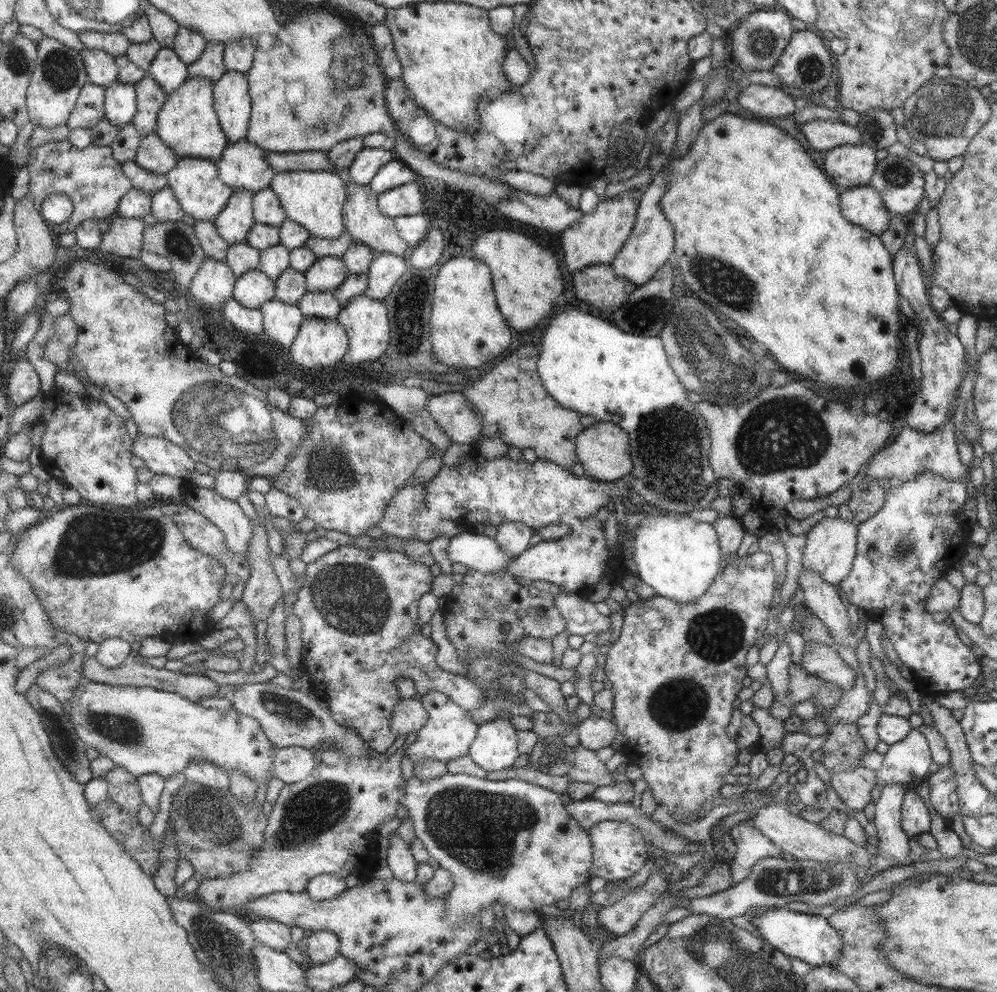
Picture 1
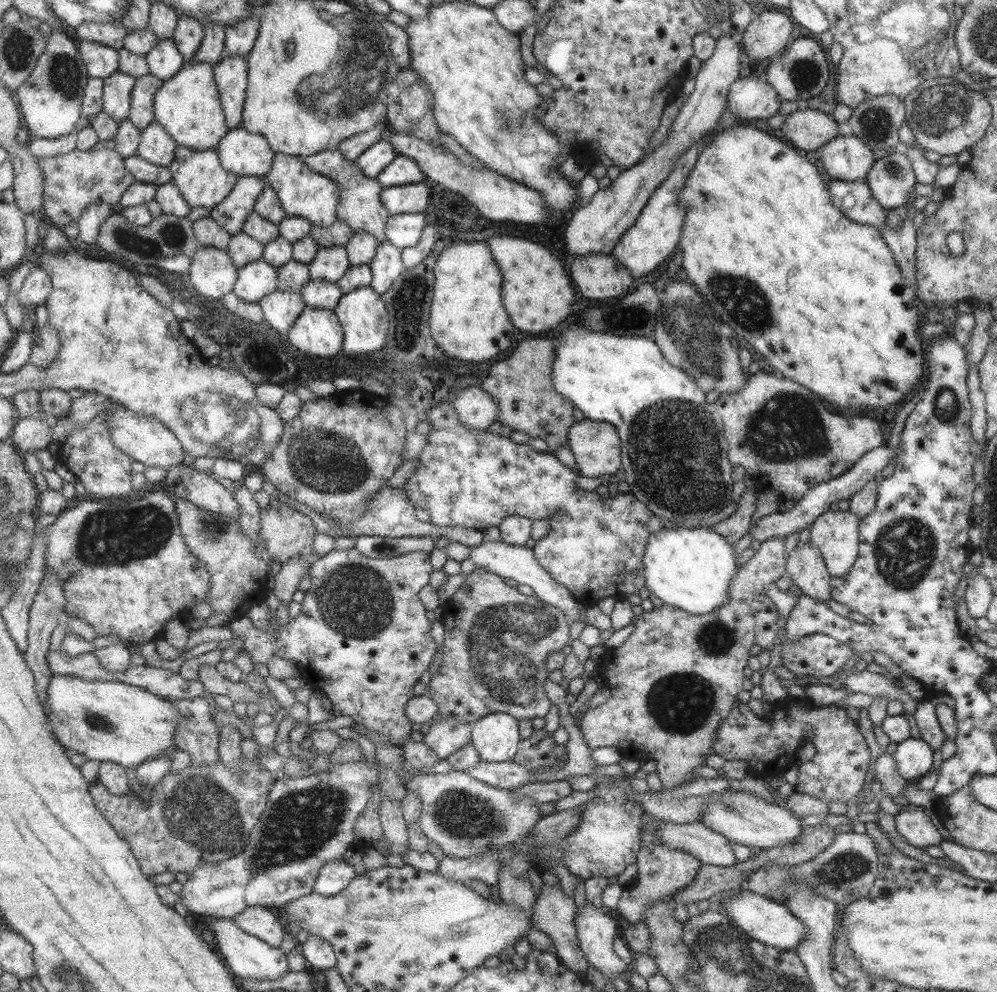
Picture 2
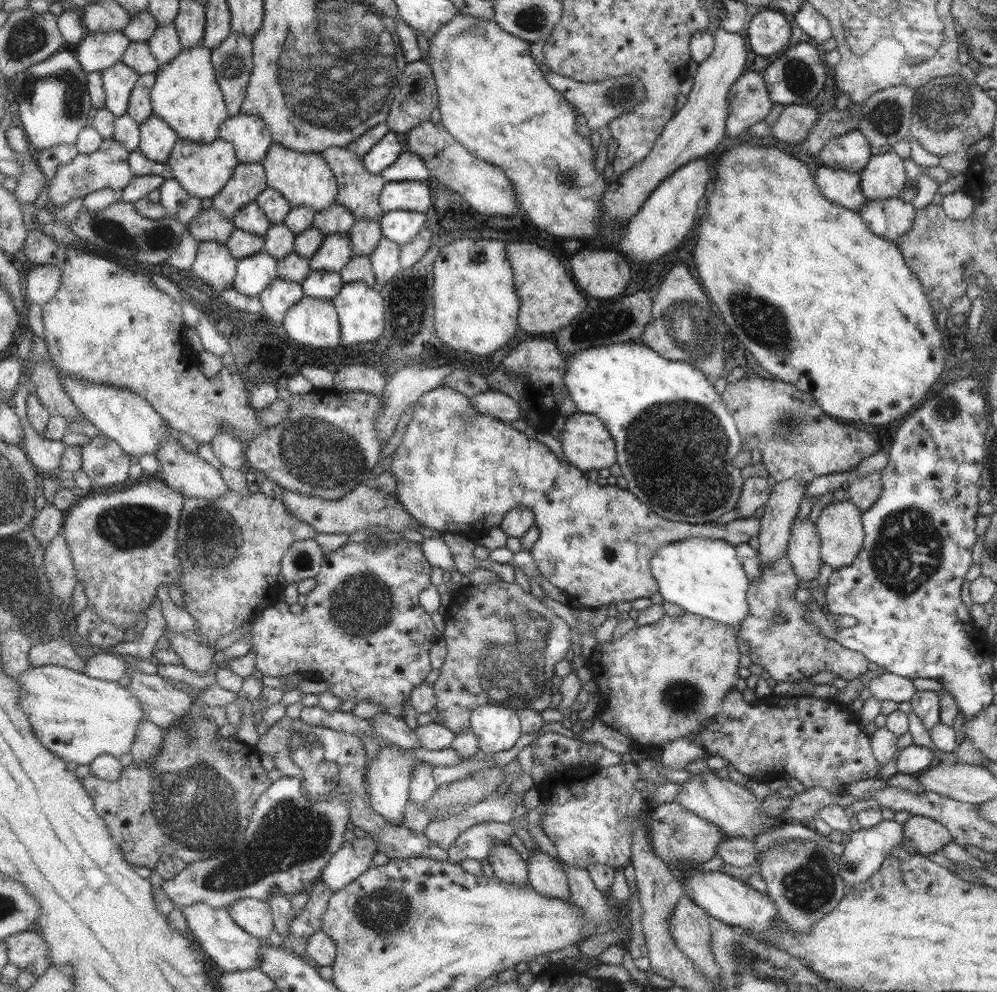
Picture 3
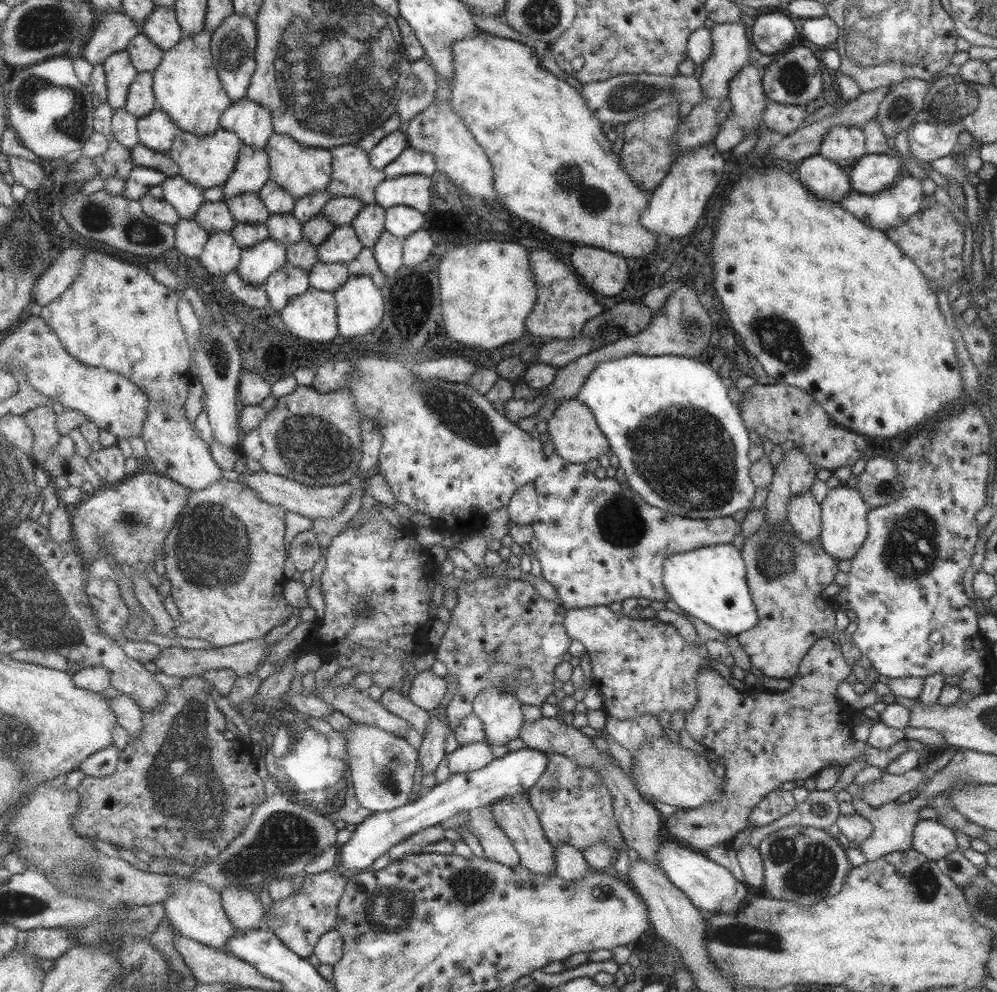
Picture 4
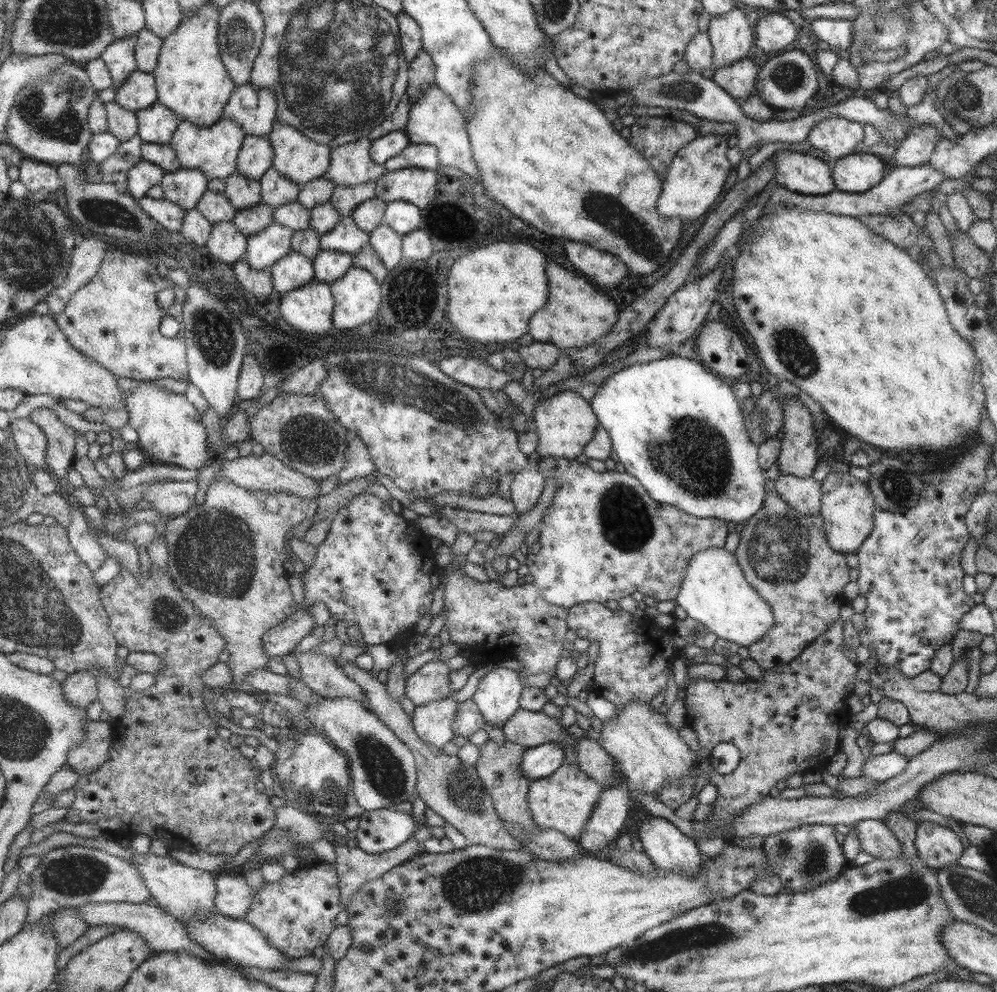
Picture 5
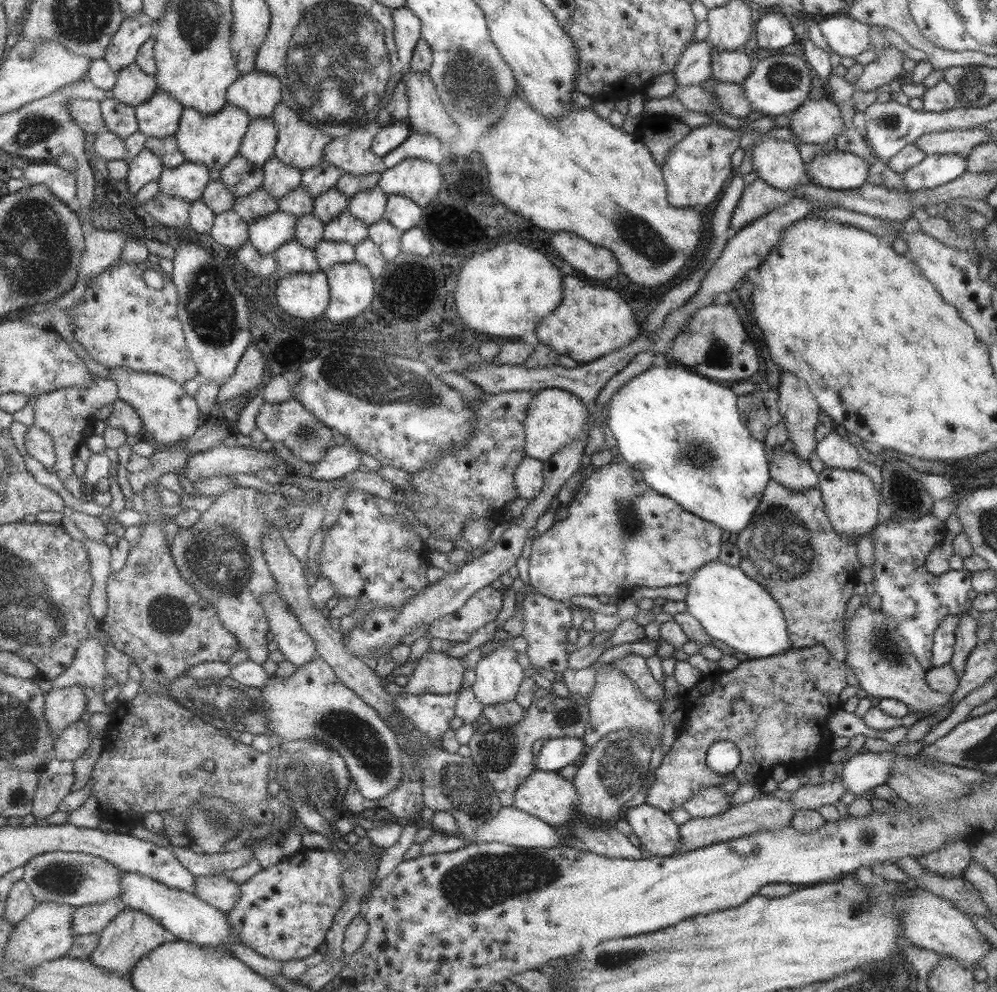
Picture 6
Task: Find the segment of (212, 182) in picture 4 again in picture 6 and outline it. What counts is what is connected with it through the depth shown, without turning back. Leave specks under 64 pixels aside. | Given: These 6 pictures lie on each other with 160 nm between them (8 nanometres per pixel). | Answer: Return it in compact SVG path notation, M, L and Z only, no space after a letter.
M228 103L217 114L206 115L195 107L187 107L182 114L180 130L176 134L178 148L183 152L187 162L203 164L209 169L221 171L229 166L229 162L240 155L243 140L249 132L253 118L250 114L237 105Z

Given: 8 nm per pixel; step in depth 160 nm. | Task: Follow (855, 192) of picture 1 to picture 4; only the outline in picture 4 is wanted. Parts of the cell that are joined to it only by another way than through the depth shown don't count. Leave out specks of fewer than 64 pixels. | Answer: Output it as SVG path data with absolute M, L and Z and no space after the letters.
M821 155L809 156L797 166L797 179L817 199L839 203L852 191L847 170Z

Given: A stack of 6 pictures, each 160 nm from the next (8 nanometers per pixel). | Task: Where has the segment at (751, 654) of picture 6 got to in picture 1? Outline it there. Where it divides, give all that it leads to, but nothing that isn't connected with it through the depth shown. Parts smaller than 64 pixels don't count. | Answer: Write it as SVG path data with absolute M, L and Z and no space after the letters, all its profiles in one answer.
M647 512L644 520L638 524L636 534L634 534L634 552L631 552L632 560L637 569L636 576L651 586L655 595L669 598L679 604L695 602L703 593L710 588L714 582L715 574L719 572L719 562L721 553L718 535L714 527L709 525L705 518L697 519L685 516L655 515Z

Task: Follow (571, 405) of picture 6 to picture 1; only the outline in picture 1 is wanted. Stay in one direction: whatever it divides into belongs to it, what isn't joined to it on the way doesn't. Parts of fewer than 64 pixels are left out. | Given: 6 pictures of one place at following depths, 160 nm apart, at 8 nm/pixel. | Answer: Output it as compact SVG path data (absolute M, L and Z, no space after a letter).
M596 422L578 432L574 438L574 446L577 448L577 461L581 463L584 474L591 479L611 482L630 474L629 435L618 425L611 422Z

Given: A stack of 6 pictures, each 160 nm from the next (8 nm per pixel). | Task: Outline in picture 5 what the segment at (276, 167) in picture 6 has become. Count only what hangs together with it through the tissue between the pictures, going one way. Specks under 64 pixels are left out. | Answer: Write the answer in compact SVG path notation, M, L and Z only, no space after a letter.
M274 167L262 179L263 203L279 208L296 202L299 199L302 187L281 175Z

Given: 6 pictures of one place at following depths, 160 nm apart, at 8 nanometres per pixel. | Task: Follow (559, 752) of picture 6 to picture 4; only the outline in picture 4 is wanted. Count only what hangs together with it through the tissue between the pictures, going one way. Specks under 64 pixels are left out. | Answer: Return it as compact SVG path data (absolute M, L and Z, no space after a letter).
M518 749L516 752L508 752L502 758L495 758L490 764L487 764L484 768L479 768L479 770L449 775L444 782L424 790L419 798L395 810L372 813L365 822L357 825L349 841L338 847L336 866L340 864L346 869L360 870L360 872L361 870L369 870L371 864L377 858L388 854L395 844L409 838L412 834L421 832L424 828L438 825L439 822L449 818L449 816L453 816L453 814L459 814L461 811L476 809L480 806L489 806L497 799L523 793L530 789L538 781L538 778L543 775L543 771L547 768L546 756L547 754L532 749Z

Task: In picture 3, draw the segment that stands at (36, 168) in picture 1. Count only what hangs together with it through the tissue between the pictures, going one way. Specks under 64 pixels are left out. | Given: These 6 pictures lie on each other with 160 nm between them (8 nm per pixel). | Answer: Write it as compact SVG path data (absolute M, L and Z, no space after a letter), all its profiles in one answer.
M114 138L104 139L101 149L92 154L79 154L75 160L59 167L55 179L49 186L49 207L60 209L79 198L93 195L96 190L113 188L118 191L127 189L136 177L130 166L130 154L125 146Z

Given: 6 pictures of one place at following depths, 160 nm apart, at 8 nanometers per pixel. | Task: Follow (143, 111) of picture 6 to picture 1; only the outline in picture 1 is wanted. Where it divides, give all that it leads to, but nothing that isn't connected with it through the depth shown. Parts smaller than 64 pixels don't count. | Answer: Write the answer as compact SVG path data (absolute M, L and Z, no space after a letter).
M157 133L143 139L136 157L136 162L141 168L155 172L155 174L165 175L171 173L180 160L181 158L163 142L163 139L159 138Z

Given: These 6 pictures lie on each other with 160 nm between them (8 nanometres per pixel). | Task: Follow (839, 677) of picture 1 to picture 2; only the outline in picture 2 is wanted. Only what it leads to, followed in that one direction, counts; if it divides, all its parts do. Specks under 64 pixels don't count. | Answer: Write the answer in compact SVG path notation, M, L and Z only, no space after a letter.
M863 670L846 676L842 688L852 693L862 693L873 699L885 697L887 701L899 701L902 711L910 715L915 710L915 701L905 689L901 685L897 686L893 680L887 680L883 675L871 674Z

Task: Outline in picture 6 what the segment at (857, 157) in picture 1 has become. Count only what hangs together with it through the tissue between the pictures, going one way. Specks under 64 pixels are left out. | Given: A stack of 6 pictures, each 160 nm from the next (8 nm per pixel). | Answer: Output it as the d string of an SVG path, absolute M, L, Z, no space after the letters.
M828 96L804 102L788 118L787 130L803 144L824 144L842 131L841 111Z

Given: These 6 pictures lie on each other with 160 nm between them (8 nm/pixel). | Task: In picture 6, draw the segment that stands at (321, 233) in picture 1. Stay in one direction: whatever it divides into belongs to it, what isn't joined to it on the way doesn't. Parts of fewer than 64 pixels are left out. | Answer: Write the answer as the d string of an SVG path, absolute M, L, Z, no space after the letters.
M287 103L278 104L273 117L279 129L276 158L302 171L324 161L325 150L332 142L329 134L323 134Z

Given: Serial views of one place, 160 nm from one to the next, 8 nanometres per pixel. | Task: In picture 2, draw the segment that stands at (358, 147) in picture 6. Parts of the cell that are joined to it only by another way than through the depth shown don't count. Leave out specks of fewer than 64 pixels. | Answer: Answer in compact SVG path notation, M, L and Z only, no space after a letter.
M332 148L315 154L311 157L301 158L311 170L334 180L342 190L338 206L338 219L349 224L355 232L367 231L374 234L381 243L388 241L386 235L387 224L390 221L390 211L382 202L383 186L377 179L368 178L355 161L351 161L338 148Z

